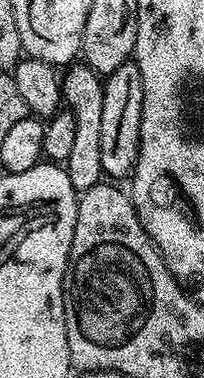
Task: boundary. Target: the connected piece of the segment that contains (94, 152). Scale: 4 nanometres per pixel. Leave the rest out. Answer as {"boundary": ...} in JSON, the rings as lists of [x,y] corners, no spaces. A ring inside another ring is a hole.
{"boundary":[[[85,63],[71,64],[61,74],[60,80],[65,108],[73,113],[76,119],[76,139],[72,142],[72,151],[64,162],[64,168],[68,179],[72,179],[72,187],[81,194],[88,191],[88,187],[96,187],[104,177],[100,163],[100,123],[104,112],[104,91],[102,90],[104,81]]]}

